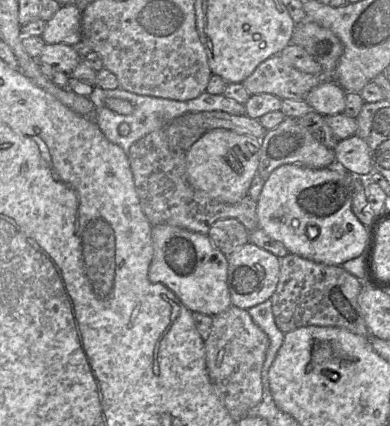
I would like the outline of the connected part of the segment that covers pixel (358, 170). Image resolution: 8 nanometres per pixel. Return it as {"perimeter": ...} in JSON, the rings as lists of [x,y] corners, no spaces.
{"perimeter":[[[358,135],[339,141],[334,148],[336,163],[353,175],[368,175],[373,169],[369,147]]]}

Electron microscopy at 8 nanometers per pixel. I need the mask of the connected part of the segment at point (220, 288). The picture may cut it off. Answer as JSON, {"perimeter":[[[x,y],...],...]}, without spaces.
{"perimeter":[[[160,224],[152,227],[153,258],[149,267],[149,280],[169,288],[192,313],[215,316],[231,306],[228,288],[228,258],[218,250],[207,234]]]}

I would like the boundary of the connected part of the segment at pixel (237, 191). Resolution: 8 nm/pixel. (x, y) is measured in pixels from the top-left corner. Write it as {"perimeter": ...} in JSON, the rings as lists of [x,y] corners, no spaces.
{"perimeter":[[[216,128],[202,135],[186,152],[187,178],[190,185],[217,201],[235,204],[248,195],[252,180],[258,173],[261,139],[238,134],[225,128]]]}

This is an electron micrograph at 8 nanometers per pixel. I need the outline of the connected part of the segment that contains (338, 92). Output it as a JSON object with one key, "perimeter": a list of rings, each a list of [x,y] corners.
{"perimeter":[[[325,80],[310,90],[305,101],[323,116],[341,114],[346,106],[346,93],[335,80]]]}

